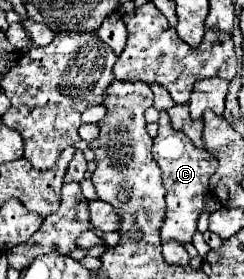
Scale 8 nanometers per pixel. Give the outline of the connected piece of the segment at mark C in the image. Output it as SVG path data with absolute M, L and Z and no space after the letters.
M160 111L158 119L158 135L152 145L152 157L156 159L158 167L162 169L162 183L166 187L166 217L160 229L162 241L178 241L186 245L192 241L196 233L196 221L204 207L204 197L208 191L208 179L216 171L216 157L206 149L196 149L192 141L188 141L186 133L180 133L170 127L168 111Z

